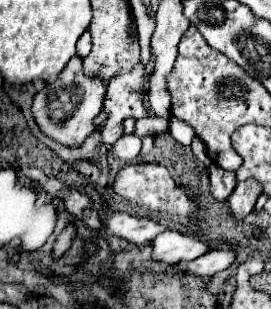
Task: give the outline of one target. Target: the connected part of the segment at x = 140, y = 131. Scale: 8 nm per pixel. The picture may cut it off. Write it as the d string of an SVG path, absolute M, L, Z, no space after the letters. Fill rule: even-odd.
M148 116L142 120L136 120L134 126L134 136L156 136L160 132L164 132L168 128L168 118L156 118L156 116Z

